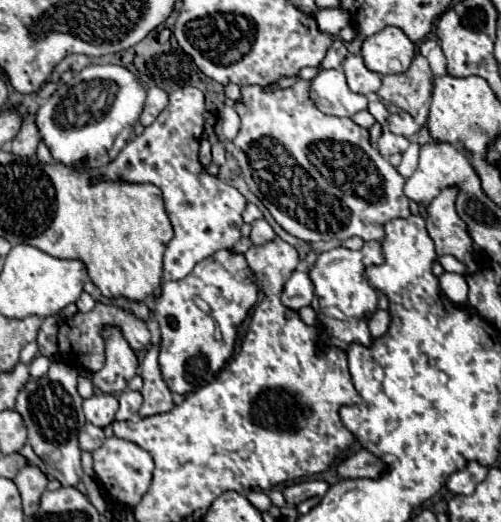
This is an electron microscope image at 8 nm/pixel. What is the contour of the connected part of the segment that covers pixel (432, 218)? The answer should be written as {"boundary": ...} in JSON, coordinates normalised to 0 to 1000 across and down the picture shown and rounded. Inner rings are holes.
{"boundary":[[[888,362],[880,374],[856,393],[852,443],[868,466],[872,489],[904,489],[932,504],[932,523],[944,523],[964,511],[968,492],[944,485],[944,462],[932,446],[928,427],[916,420],[908,404],[908,362]]]}

